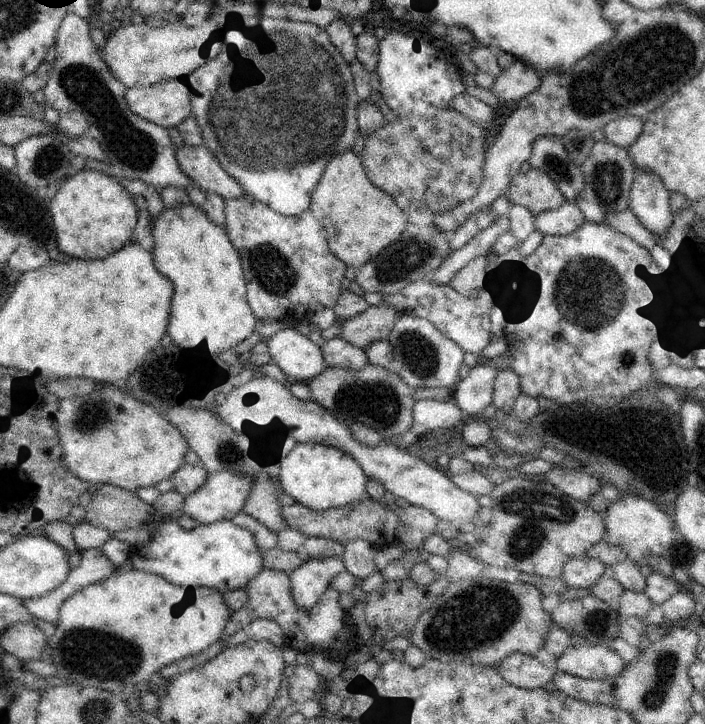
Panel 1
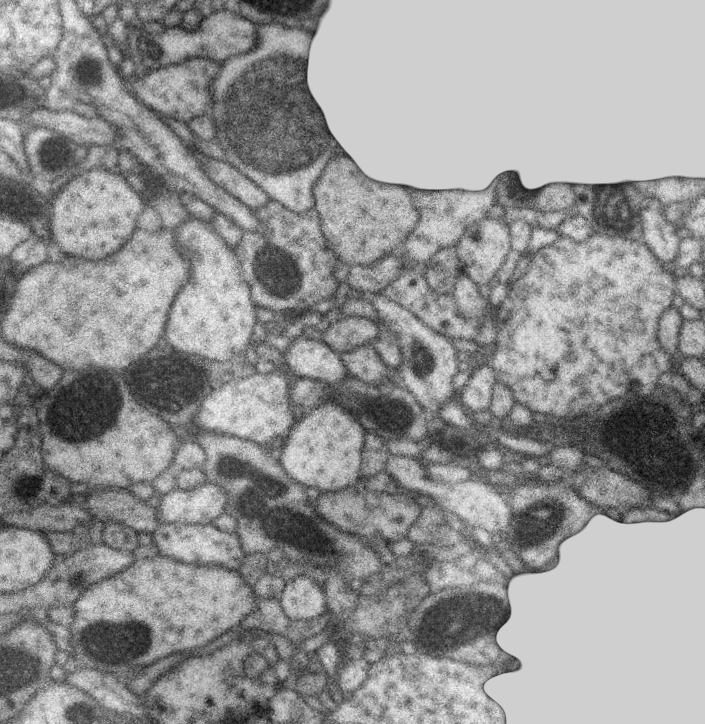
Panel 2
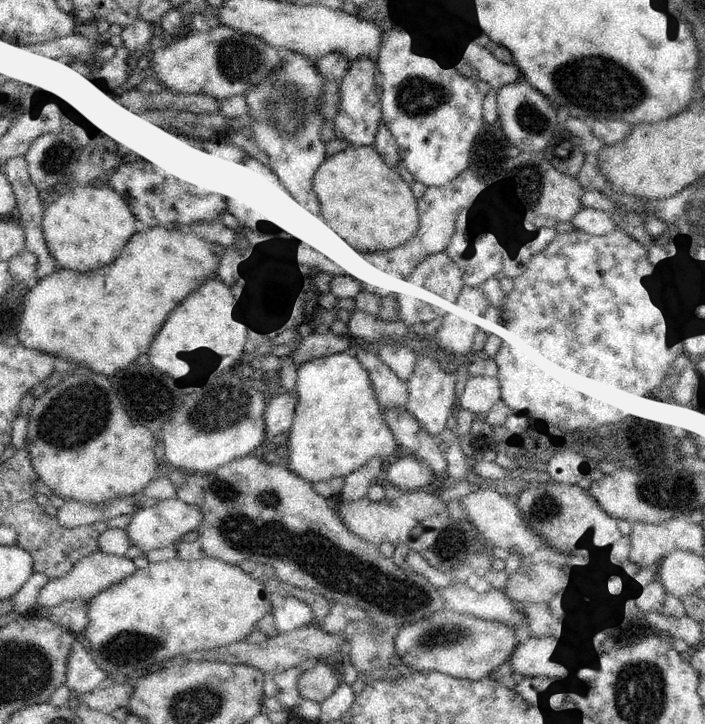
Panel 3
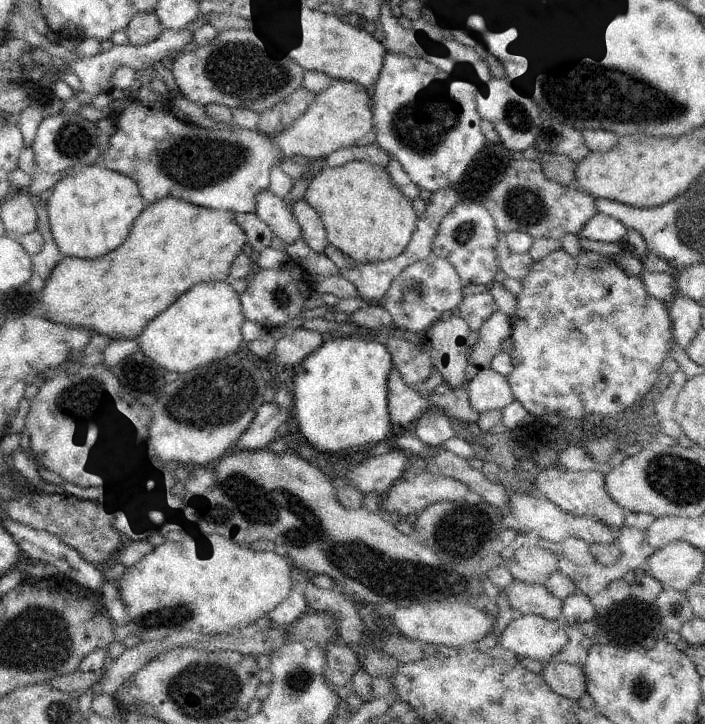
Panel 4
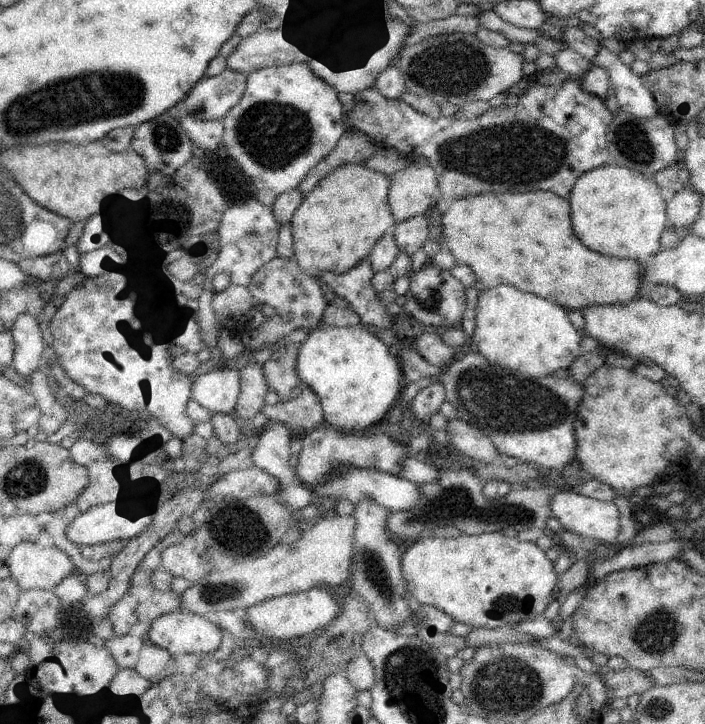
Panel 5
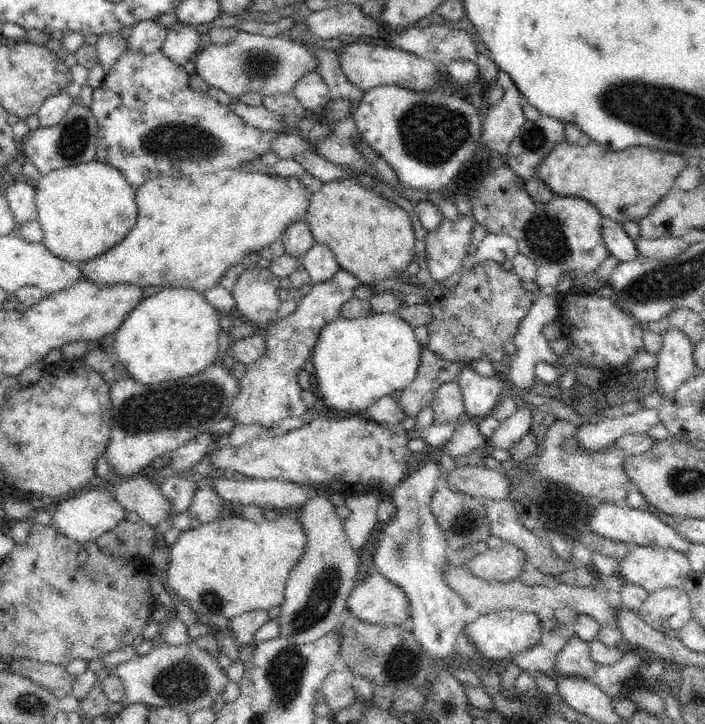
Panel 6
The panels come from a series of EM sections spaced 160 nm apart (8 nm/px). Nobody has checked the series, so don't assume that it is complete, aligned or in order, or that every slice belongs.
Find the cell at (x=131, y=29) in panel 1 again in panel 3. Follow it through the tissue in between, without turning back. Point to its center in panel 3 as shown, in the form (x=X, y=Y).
(x=316, y=31)

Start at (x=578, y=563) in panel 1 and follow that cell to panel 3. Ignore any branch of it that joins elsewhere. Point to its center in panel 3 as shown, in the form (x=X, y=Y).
(x=538, y=583)

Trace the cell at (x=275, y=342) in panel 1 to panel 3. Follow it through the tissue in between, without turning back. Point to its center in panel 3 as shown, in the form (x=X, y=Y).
(x=338, y=428)

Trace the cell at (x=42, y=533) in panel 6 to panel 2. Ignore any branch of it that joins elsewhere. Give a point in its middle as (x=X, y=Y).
(x=2, y=675)

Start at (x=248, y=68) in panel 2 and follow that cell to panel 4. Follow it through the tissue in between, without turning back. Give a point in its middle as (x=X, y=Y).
(x=314, y=233)

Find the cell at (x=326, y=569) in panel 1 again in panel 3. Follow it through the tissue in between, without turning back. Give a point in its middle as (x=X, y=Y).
(x=294, y=613)

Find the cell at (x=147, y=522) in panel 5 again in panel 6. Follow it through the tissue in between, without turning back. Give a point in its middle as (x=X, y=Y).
(x=637, y=527)

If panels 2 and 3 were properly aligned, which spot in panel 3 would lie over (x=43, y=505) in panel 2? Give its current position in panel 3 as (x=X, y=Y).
(x=35, y=521)

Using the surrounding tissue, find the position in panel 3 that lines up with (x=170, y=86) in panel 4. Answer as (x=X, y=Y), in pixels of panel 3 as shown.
(x=177, y=72)

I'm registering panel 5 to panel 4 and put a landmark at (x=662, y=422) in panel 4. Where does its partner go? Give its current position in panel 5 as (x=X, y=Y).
(x=42, y=422)

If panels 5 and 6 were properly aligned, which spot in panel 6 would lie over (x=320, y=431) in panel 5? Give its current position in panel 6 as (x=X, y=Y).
(x=384, y=431)

